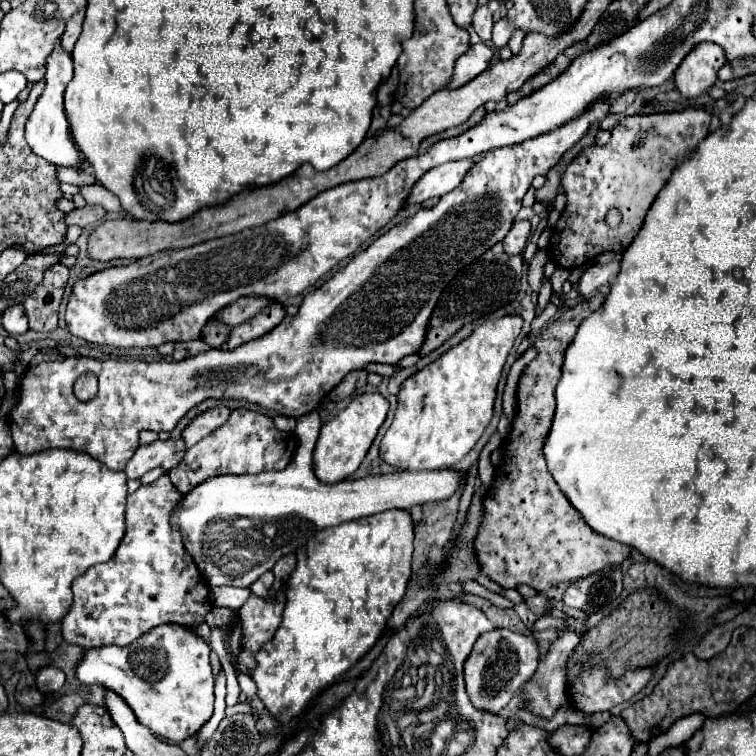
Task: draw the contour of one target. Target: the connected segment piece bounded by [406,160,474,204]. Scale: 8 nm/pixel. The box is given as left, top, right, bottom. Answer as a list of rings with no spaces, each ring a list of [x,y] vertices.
[[[456,160],[448,164],[440,164],[432,170],[428,170],[420,182],[412,188],[412,194],[408,196],[406,204],[422,202],[432,196],[444,196],[450,190],[454,190],[466,176],[466,172],[472,168],[474,160]]]

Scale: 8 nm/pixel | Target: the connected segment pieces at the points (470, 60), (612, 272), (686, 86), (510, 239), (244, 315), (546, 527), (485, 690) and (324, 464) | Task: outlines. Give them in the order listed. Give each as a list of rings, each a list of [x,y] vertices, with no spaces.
[[[474,44],[468,48],[466,54],[462,54],[458,60],[456,60],[456,66],[454,66],[454,74],[452,74],[452,82],[446,86],[448,90],[454,90],[454,88],[460,88],[464,86],[466,82],[470,82],[472,78],[476,78],[480,72],[484,72],[492,60],[492,48],[484,46],[484,44]]]
[[[608,262],[608,264],[592,264],[584,274],[582,274],[582,286],[578,282],[578,294],[580,296],[590,296],[596,292],[600,286],[610,284],[620,270],[618,262]]]
[[[700,42],[700,46],[694,46],[692,54],[688,54],[688,58],[676,68],[676,88],[688,98],[706,94],[718,80],[718,70],[724,62],[726,56],[720,46],[712,42]]]
[[[516,220],[512,224],[512,230],[502,240],[504,252],[506,254],[522,254],[528,236],[530,236],[530,222],[528,220]]]
[[[248,296],[248,298],[240,298],[234,304],[226,306],[222,312],[216,314],[218,320],[222,320],[228,328],[234,328],[242,322],[246,322],[248,318],[252,318],[254,314],[258,314],[262,308],[266,308],[268,304],[272,304],[272,300],[268,298],[256,298],[256,296]]]
[[[594,294],[566,310],[556,322],[542,330],[534,340],[538,356],[524,368],[518,380],[516,418],[502,442],[502,448],[506,448],[502,452],[504,458],[500,466],[496,466],[494,482],[486,492],[484,522],[476,538],[476,554],[484,574],[502,588],[528,584],[544,592],[560,582],[568,584],[570,580],[586,578],[604,566],[622,564],[632,552],[632,546],[600,536],[584,522],[580,512],[556,486],[542,452],[554,418],[554,388],[560,380],[564,352],[574,340],[578,324],[598,310],[602,302],[604,296]]]
[[[494,628],[480,634],[464,664],[464,680],[472,704],[494,714],[500,712],[518,692],[518,688],[522,688],[522,684],[534,674],[538,658],[540,654],[534,636],[524,636],[508,628]]]
[[[366,392],[354,396],[346,410],[338,412],[330,422],[326,422],[320,430],[316,448],[314,448],[314,472],[320,482],[334,484],[345,480],[358,470],[364,460],[372,440],[376,438],[378,428],[382,426],[388,414],[388,400],[380,392]]]

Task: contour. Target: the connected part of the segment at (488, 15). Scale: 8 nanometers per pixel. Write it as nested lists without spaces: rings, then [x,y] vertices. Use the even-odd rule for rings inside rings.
[[[488,6],[476,8],[474,18],[472,18],[472,26],[474,26],[476,34],[478,34],[484,42],[490,40],[490,36],[492,36],[492,12],[488,10]]]

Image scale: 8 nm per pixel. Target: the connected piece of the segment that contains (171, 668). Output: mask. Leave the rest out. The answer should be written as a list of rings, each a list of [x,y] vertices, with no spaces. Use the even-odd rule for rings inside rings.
[[[164,624],[152,628],[148,634],[140,636],[136,642],[128,646],[104,646],[86,650],[84,660],[78,664],[76,676],[84,684],[100,684],[118,696],[132,708],[138,722],[148,726],[154,734],[162,736],[168,742],[182,742],[194,736],[212,716],[214,712],[214,674],[210,668],[210,646],[194,636],[188,628],[178,624]]]

